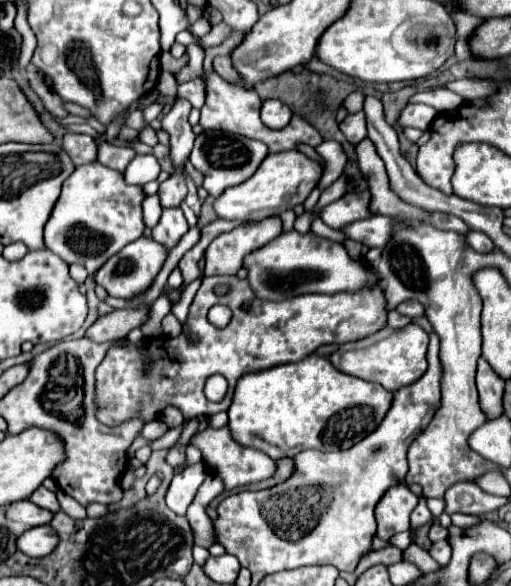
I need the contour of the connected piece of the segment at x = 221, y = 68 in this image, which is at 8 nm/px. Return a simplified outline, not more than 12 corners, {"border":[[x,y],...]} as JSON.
{"border":[[214,57],[212,65],[222,79],[238,79],[228,57]]}

